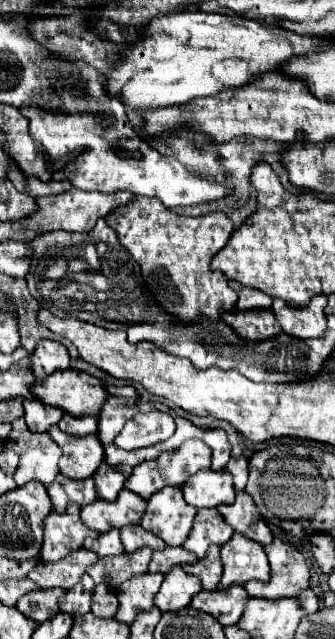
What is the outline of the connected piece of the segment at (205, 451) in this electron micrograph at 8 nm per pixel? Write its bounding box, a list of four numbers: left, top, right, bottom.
[125,440,211,500]

